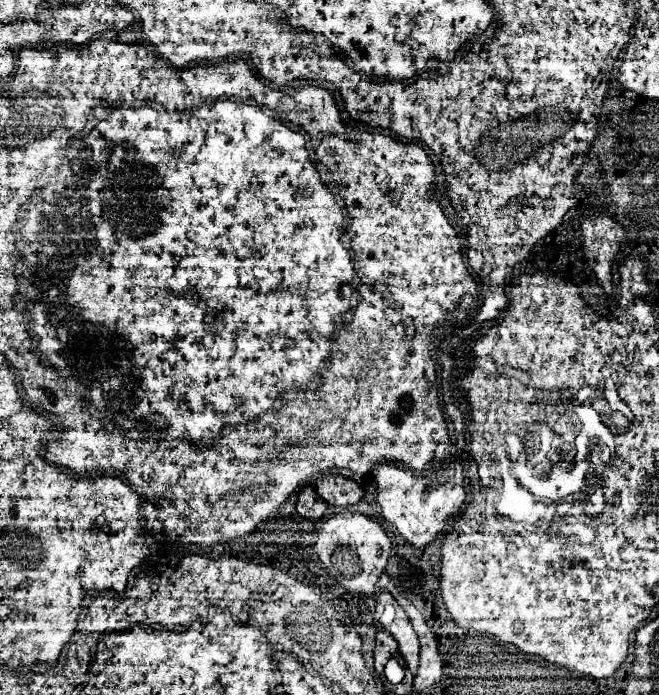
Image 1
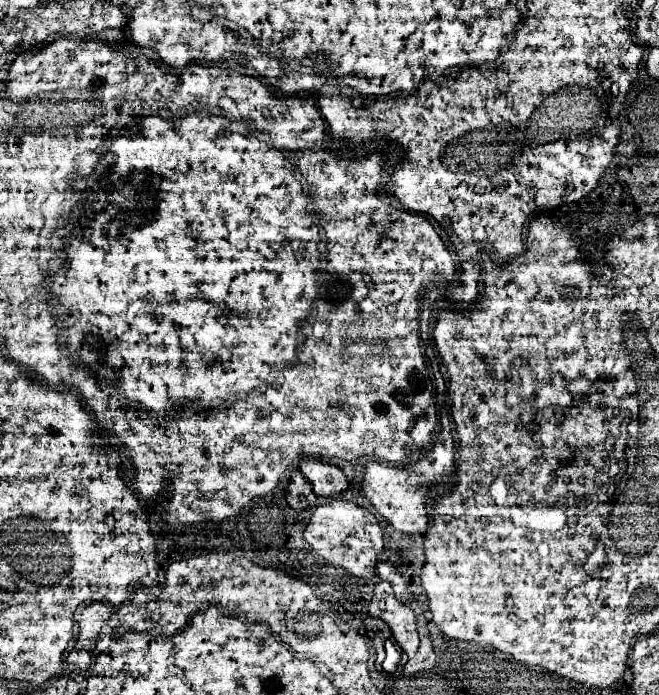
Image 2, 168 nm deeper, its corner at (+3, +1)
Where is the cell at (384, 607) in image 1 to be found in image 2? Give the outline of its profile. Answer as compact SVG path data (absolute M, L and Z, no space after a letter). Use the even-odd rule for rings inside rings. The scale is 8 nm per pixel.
M378 582L374 588L372 602L368 606L370 616L382 618L390 630L394 640L402 646L402 650L412 658L418 652L418 632L416 632L416 616L410 604L398 600L388 582Z

